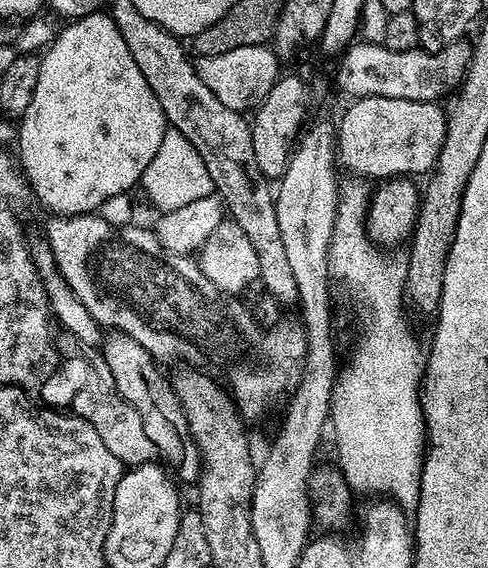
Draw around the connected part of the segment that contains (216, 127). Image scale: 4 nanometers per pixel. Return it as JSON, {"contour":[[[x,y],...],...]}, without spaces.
{"contour":[[[195,68],[183,69],[183,85],[171,85],[171,81],[167,81],[167,85],[163,85],[163,81],[150,81],[149,87],[157,95],[168,124],[185,135],[201,155],[212,188],[222,198],[228,216],[241,227],[257,251],[262,288],[273,295],[280,306],[294,306],[299,300],[297,284],[279,231],[275,193],[257,165],[248,118],[240,110],[222,103],[205,86]]]}

